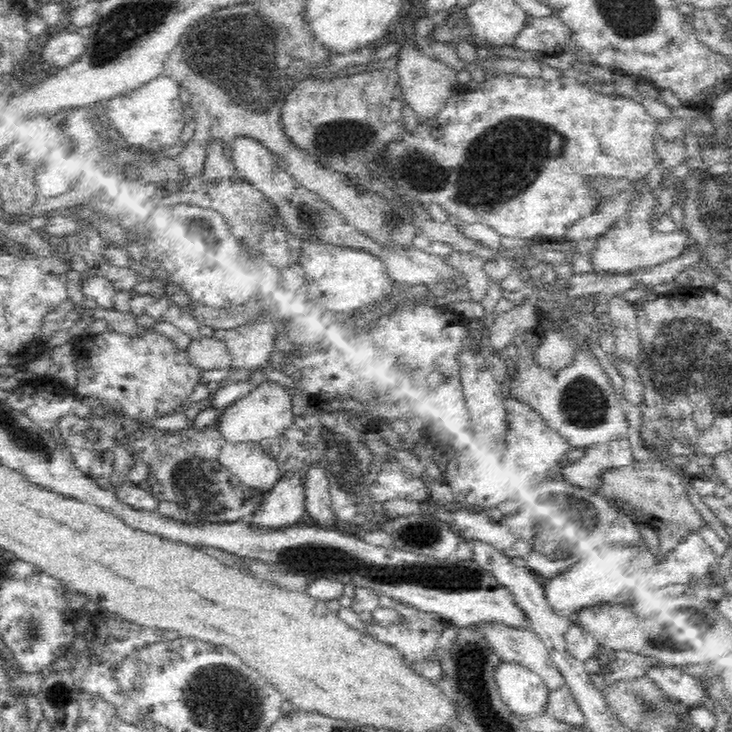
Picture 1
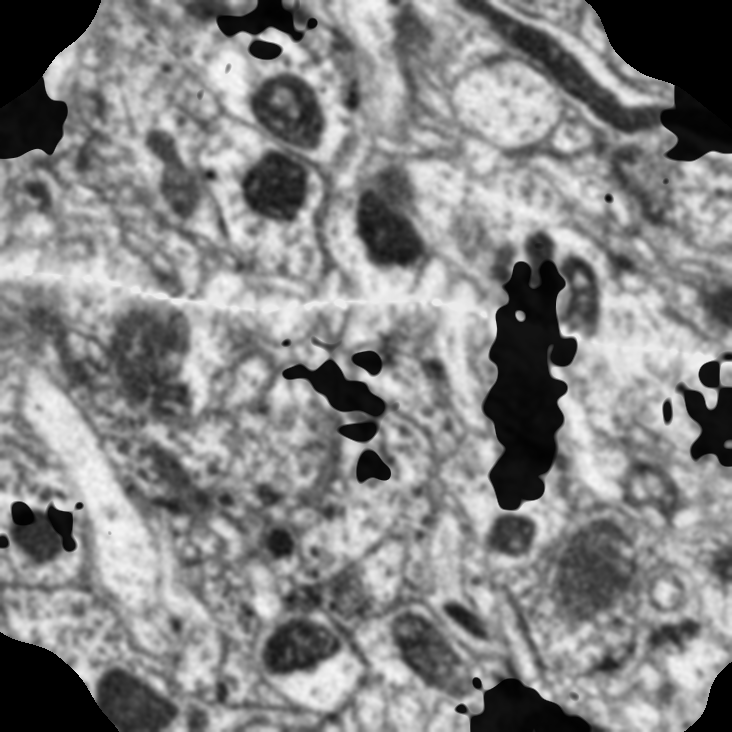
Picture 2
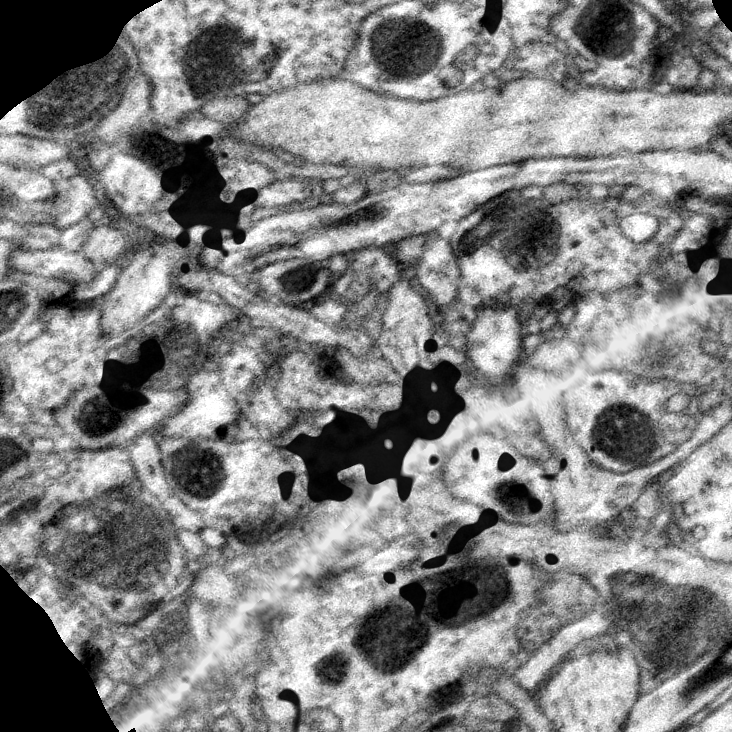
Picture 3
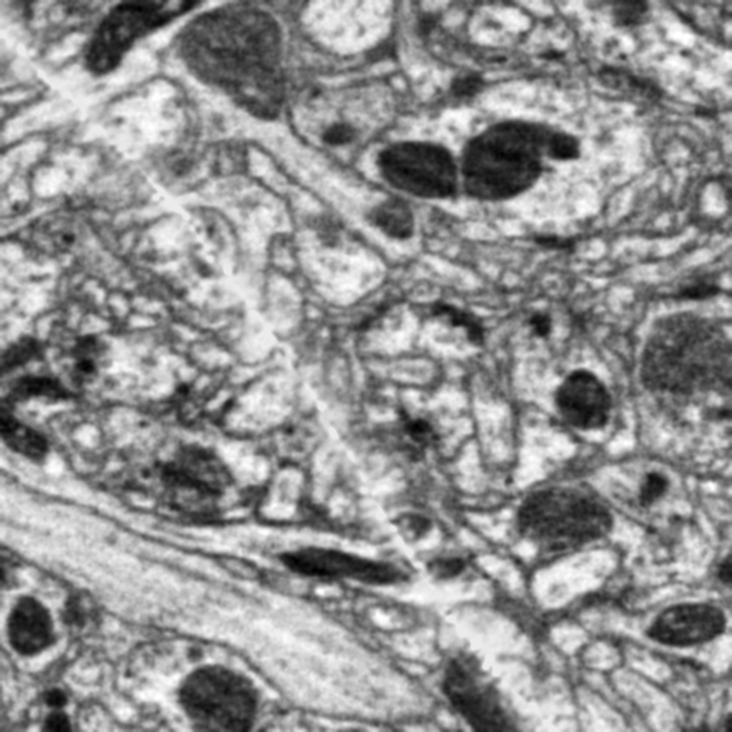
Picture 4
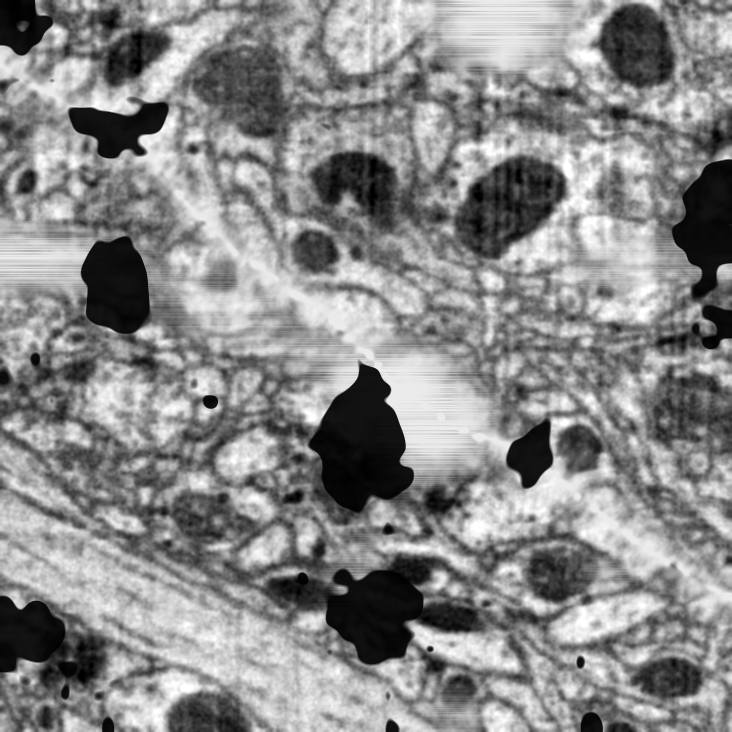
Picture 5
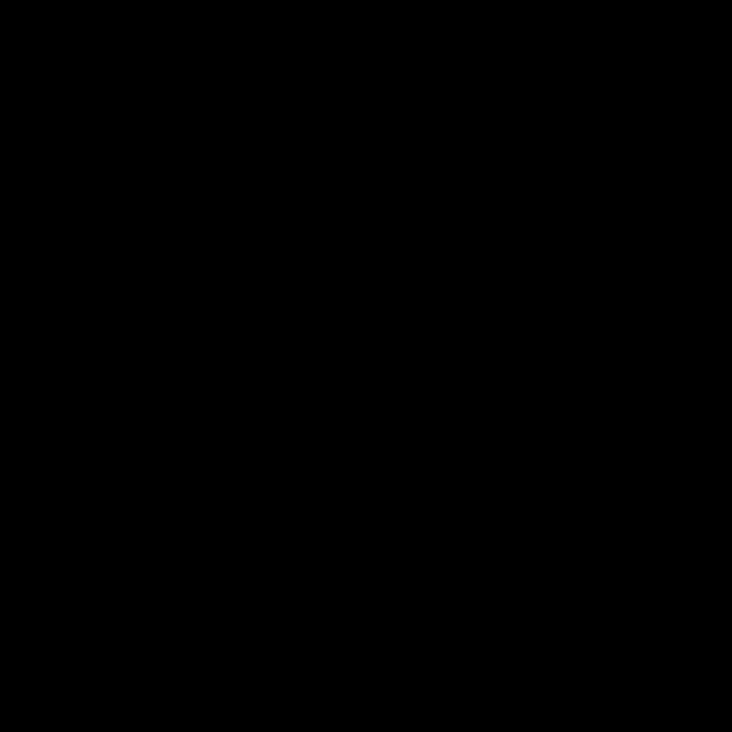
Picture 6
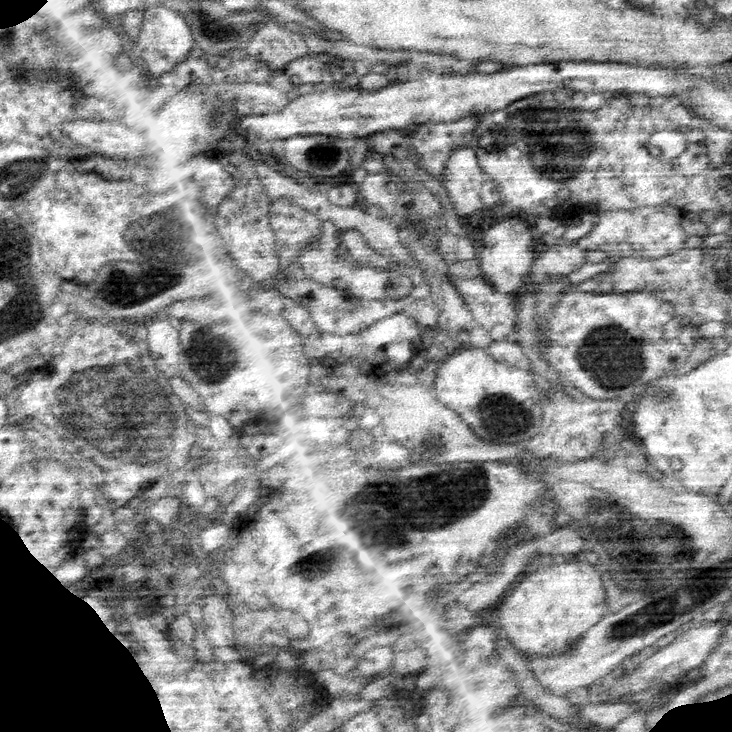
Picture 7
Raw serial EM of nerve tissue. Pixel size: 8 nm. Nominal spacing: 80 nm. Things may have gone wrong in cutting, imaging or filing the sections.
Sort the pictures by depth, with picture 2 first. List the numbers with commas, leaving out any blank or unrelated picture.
2, 7, 3, 4, 1, 5

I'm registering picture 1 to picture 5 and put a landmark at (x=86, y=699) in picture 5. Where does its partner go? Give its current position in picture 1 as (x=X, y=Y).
(x=99, y=674)

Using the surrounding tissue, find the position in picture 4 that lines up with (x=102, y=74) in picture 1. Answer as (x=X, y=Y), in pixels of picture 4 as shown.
(x=103, y=75)

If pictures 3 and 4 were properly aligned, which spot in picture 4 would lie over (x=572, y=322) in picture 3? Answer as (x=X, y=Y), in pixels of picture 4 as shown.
(x=189, y=379)

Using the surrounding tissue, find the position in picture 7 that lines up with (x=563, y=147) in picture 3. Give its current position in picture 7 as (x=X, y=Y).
(x=599, y=56)

